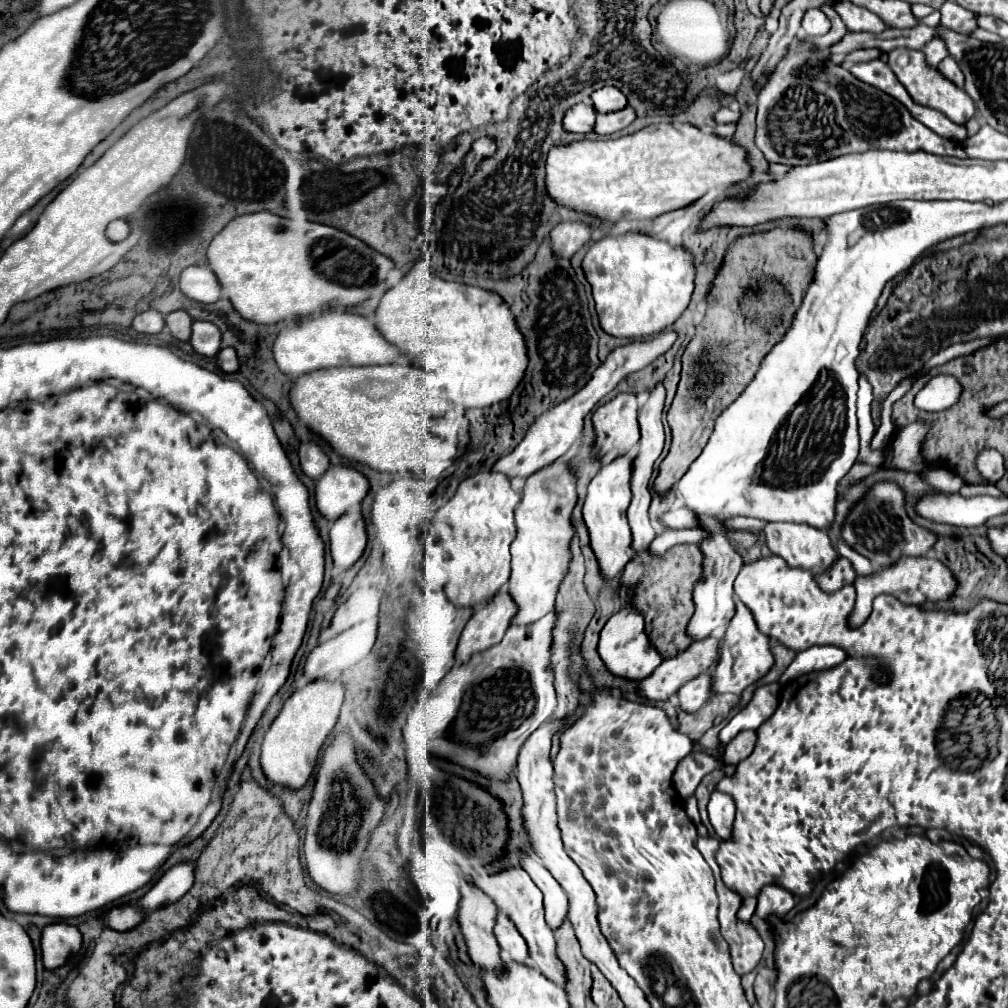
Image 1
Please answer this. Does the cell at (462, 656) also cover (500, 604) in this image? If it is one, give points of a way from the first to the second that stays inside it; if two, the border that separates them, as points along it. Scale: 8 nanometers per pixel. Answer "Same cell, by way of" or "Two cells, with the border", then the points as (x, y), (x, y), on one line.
Same cell, by way of (477, 645)

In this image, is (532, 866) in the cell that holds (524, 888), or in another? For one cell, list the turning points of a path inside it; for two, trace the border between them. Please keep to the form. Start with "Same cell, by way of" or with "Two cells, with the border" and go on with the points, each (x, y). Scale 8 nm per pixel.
Two cells, with the border (520, 865), (522, 865), (522, 868), (542, 891), (545, 921), (553, 931)

